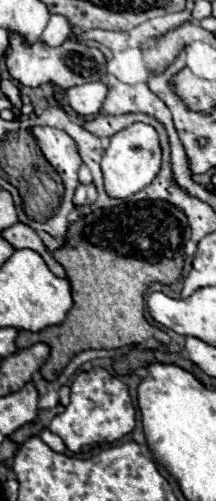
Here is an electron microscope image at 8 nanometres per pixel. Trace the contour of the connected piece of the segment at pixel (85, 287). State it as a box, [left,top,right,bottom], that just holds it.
[16,200,190,380]

